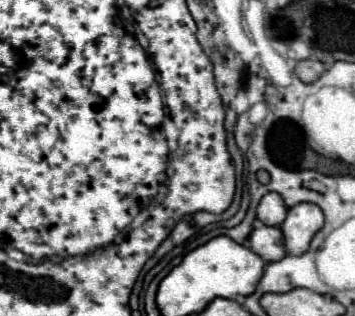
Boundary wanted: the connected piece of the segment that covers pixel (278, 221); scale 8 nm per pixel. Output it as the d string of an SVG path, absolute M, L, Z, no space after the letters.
M269 192L261 198L257 206L257 218L265 226L281 226L285 216L287 216L287 206L277 192Z

